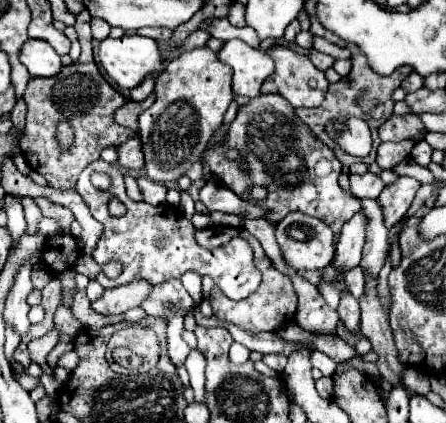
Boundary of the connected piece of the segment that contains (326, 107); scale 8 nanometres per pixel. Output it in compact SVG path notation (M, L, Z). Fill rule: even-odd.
M337 37L337 43L343 45L343 47L349 47L351 53L353 53L353 57L351 57L351 61L353 61L353 69L351 69L351 73L349 73L347 77L343 77L339 83L329 85L329 91L327 91L325 101L323 101L321 107L315 107L315 109L297 109L297 115L299 115L299 119L301 119L301 121L313 131L315 137L319 137L325 145L331 145L331 149L335 151L337 159L339 159L343 165L351 165L351 163L355 163L357 157L351 157L351 155L343 153L341 149L337 151L337 145L335 145L329 137L325 137L325 123L327 123L331 117L347 117L347 115L353 115L353 117L361 117L361 119L365 119L365 121L369 123L369 127L371 127L371 133L373 133L373 149L371 149L371 153L369 153L367 157L363 157L361 161L369 165L369 163L375 161L377 147L379 147L379 143L381 143L381 139L379 139L379 135L377 135L377 129L379 129L379 125L385 123L385 119L389 119L389 117L393 115L391 93L401 85L401 81L403 81L413 69L409 69L409 67L399 67L399 69L397 69L395 73L391 73L389 77L377 75L377 73L371 69L367 57L361 53L361 49L353 47L353 43L345 43L345 41L341 41L339 37Z

